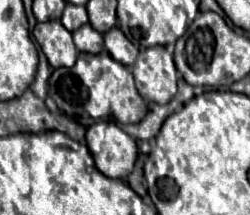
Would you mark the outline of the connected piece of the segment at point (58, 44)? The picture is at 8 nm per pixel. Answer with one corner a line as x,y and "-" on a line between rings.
52,20
52,22
36,24
32,34
52,68
60,68
60,66
70,68
76,62
78,50
72,42
72,34
60,22

